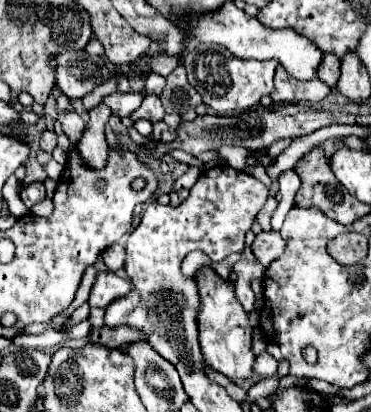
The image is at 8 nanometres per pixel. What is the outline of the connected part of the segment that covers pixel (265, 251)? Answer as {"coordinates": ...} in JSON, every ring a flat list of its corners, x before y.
{"coordinates":[[260,232,258,236,256,236,256,240,252,242,252,254,256,256,256,260,264,266,264,268,268,268,278,256,282,256,282,252,284,252,284,240,282,240,282,236,278,234,278,232]]}

